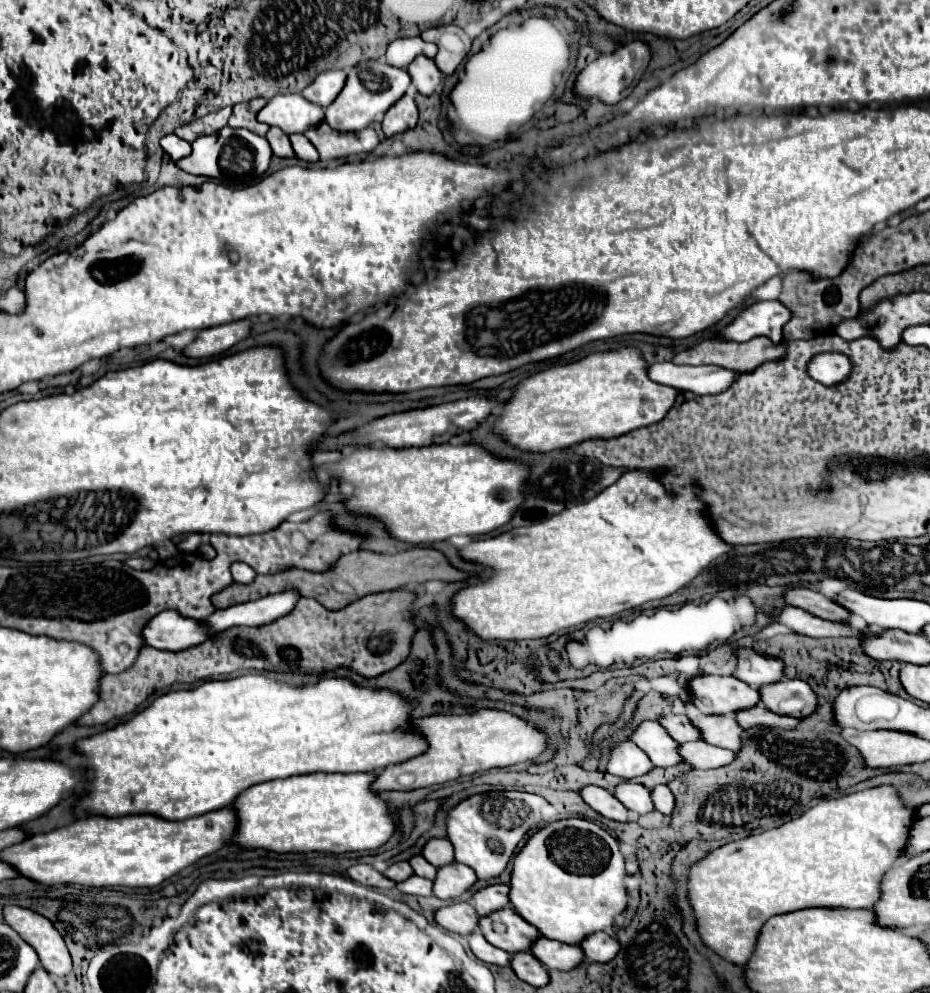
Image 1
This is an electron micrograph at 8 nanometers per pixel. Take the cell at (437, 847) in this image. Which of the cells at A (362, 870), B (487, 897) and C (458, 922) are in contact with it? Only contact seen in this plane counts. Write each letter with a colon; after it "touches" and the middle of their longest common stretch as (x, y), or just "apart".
A: apart
B: apart
C: apart

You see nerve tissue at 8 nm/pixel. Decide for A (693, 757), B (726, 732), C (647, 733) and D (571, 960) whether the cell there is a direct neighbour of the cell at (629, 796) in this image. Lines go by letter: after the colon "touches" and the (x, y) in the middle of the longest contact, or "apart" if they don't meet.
A: apart
B: apart
C: apart
D: apart

